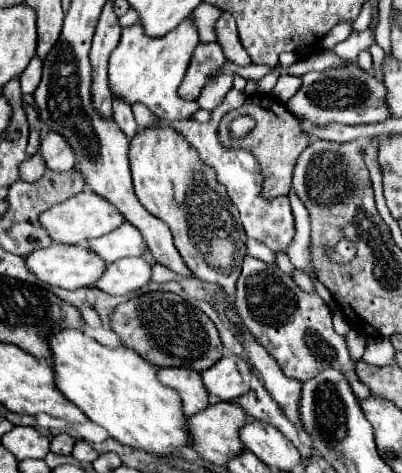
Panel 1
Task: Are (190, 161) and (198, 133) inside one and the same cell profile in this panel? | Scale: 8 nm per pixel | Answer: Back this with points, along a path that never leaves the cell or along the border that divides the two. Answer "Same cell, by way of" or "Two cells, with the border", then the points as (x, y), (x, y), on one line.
Two cells, with the border (172, 125), (175, 131), (183, 135), (183, 139), (186, 139), (187, 143), (190, 143), (190, 146), (199, 152), (203, 163), (214, 168), (215, 175)

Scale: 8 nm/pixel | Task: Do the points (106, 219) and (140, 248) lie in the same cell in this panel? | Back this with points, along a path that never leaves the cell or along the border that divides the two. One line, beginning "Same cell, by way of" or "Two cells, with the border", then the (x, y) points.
Two cells, with the border (87, 245), (87, 241), (113, 232), (126, 221)

